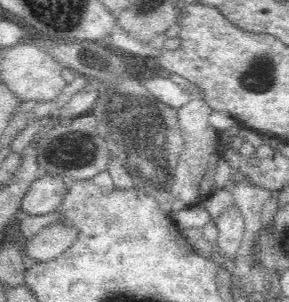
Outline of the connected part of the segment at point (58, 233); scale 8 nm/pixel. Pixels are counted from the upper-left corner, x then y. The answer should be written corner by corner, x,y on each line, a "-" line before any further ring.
65,225
43,227
33,239
23,239
25,255
35,259
37,263
55,261
67,247
73,245
77,233
79,231
75,227
65,227

